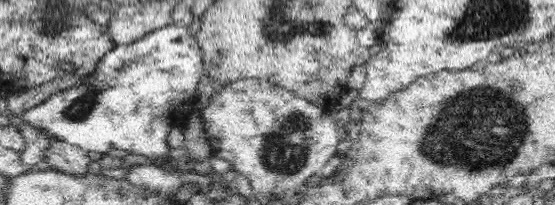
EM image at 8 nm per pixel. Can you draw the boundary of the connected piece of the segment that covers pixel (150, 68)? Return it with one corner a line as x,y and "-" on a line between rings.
175,24
162,27
152,34
144,35
131,45
117,46
103,60
98,70
91,74
94,81
90,85
80,85
70,91
62,91
48,101
42,101
36,106
26,108
20,119
36,130
82,148
84,151
94,151
108,154
111,149
123,149
126,153
145,155
156,159
170,151
167,146
169,127
165,125
168,105
178,101
195,102
195,91
200,76
203,75
203,58
199,41
190,34
186,26

